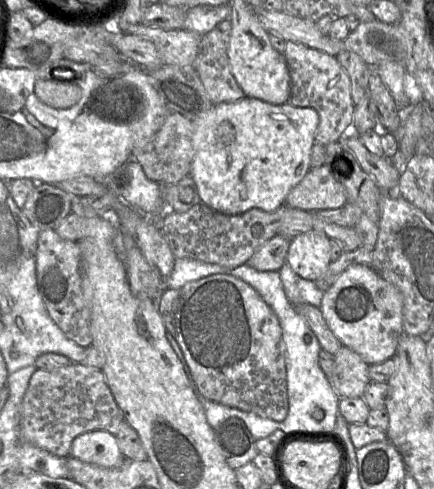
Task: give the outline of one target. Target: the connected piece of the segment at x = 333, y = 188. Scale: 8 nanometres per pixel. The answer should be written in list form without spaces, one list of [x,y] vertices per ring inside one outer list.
[[[326,165],[310,169],[286,197],[288,207],[315,212],[337,209],[347,203],[343,185],[331,174]]]

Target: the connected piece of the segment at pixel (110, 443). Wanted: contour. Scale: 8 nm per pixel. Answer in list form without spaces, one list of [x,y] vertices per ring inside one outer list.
[[[90,431],[77,436],[72,441],[70,456],[102,468],[118,468],[125,461],[115,436],[105,431]]]

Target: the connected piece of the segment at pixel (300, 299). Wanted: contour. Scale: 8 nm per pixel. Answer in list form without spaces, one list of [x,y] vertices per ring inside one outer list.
[[[284,264],[278,273],[284,292],[294,306],[310,304],[320,307],[324,292],[316,286],[315,281],[300,277],[288,264]]]

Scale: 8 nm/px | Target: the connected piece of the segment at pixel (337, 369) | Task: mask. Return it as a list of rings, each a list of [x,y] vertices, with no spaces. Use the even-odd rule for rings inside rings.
[[[342,346],[334,355],[332,375],[328,379],[341,398],[360,398],[370,383],[368,368],[360,355]]]

